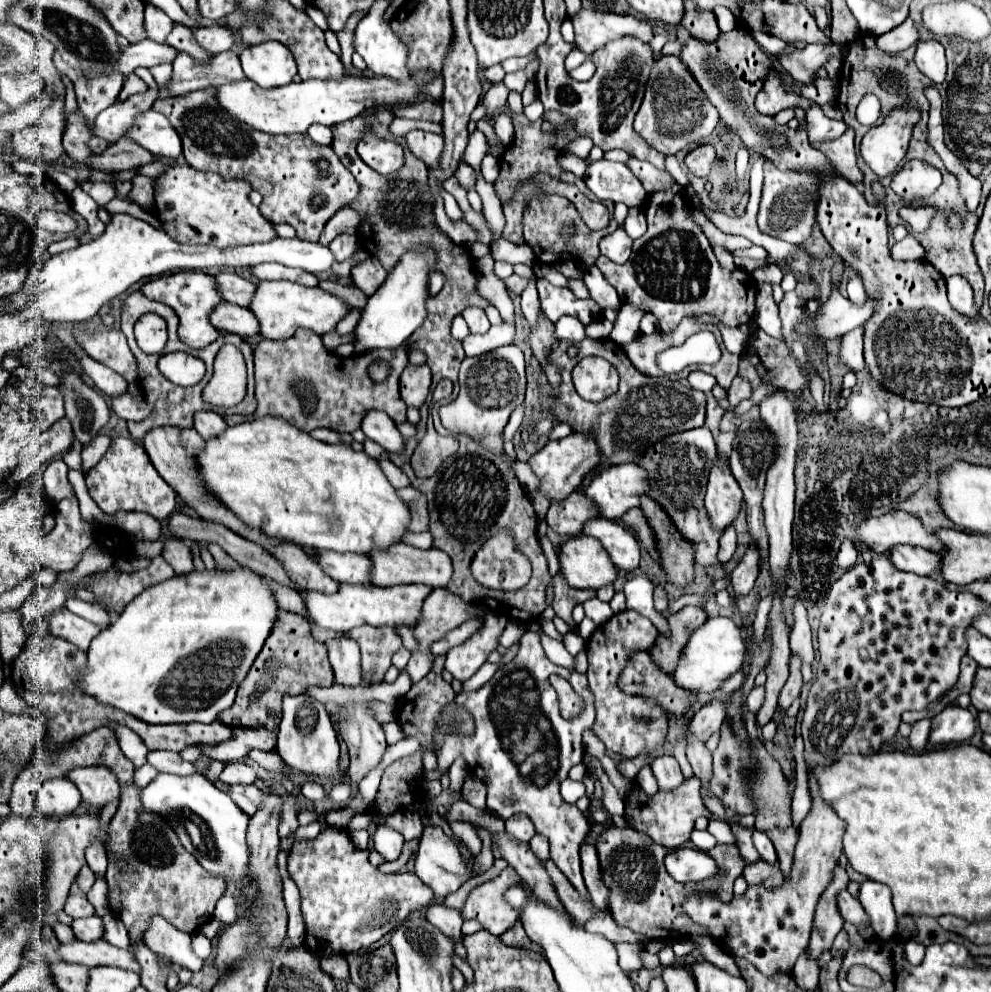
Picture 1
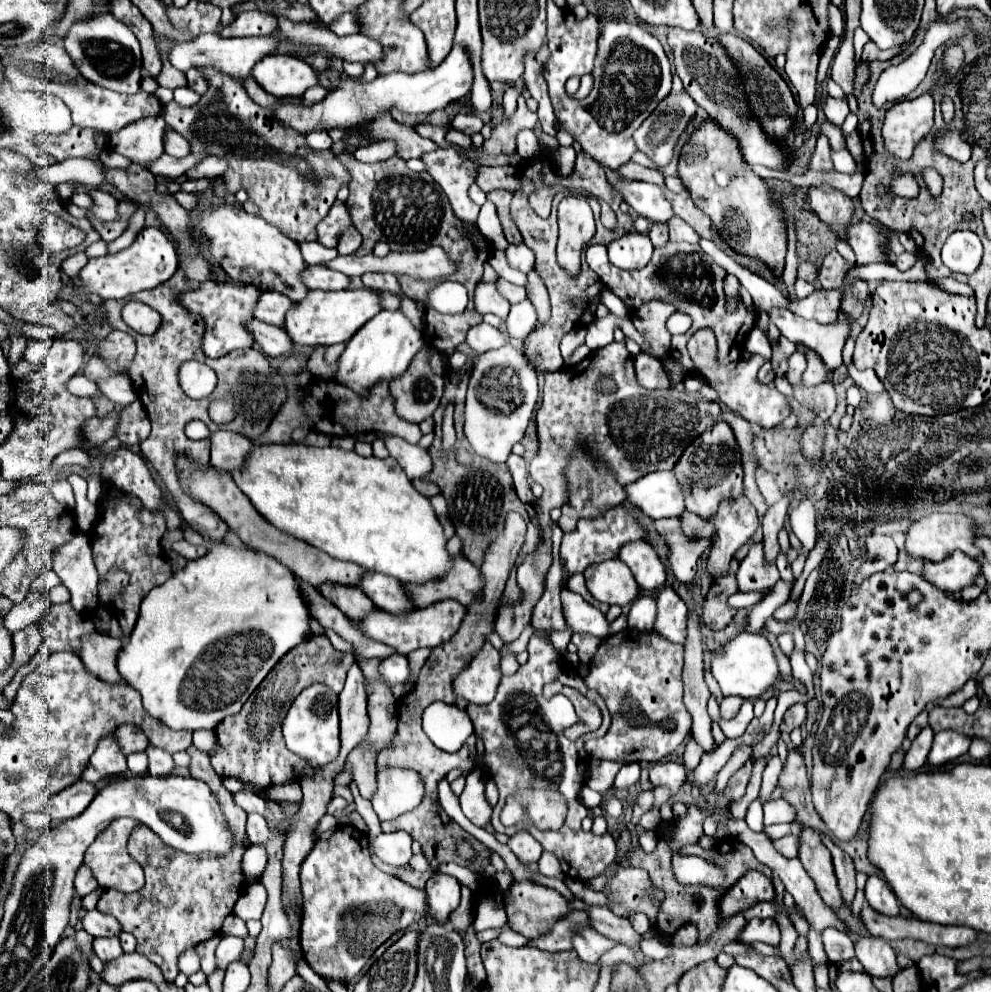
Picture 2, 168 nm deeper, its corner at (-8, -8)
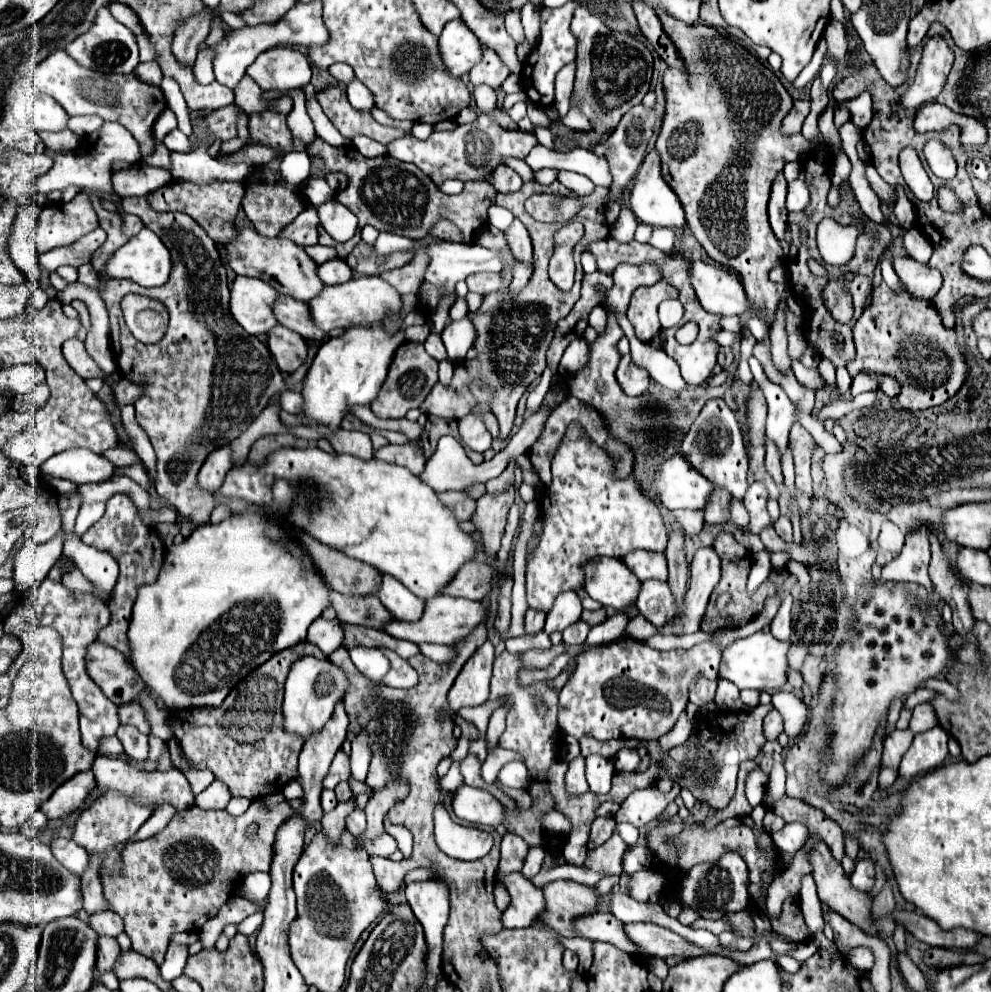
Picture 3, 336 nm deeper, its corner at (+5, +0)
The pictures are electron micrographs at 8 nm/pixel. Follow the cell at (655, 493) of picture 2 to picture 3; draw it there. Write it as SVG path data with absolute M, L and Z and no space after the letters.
M676 453L654 471L650 489L668 509L702 509L714 485Z

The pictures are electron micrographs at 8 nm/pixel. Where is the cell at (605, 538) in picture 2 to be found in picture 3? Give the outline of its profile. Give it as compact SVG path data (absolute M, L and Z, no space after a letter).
M572 423L564 433L560 447L552 459L552 483L540 493L538 503L540 503L544 527L526 567L526 593L528 593L528 605L532 609L540 609L548 613L550 607L554 605L554 599L562 591L576 591L578 587L582 587L584 583L582 567L594 557L622 559L624 555L636 549L646 549L646 551L666 549L668 535L658 505L642 491L640 483L634 477L626 477L626 479L614 477L614 461L604 449L600 449L586 435L586 431L578 423Z

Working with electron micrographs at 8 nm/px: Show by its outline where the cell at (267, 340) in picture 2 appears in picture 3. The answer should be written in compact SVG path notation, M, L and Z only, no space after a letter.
M274 327L268 333L268 349L274 355L278 367L282 373L292 375L308 357L308 343L302 335L286 329L286 327Z

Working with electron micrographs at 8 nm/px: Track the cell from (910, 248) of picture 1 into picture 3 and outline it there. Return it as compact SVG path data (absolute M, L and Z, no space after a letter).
M894 257L893 267L900 281L904 283L906 291L910 291L910 295L914 295L916 299L932 301L932 297L942 287L942 275L938 269L918 263L910 257Z

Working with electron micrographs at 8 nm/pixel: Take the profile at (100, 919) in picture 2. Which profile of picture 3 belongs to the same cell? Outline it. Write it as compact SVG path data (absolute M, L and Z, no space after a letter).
M104 911L104 913L90 915L88 923L98 935L106 935L106 937L118 937L124 931L124 921L114 911Z

